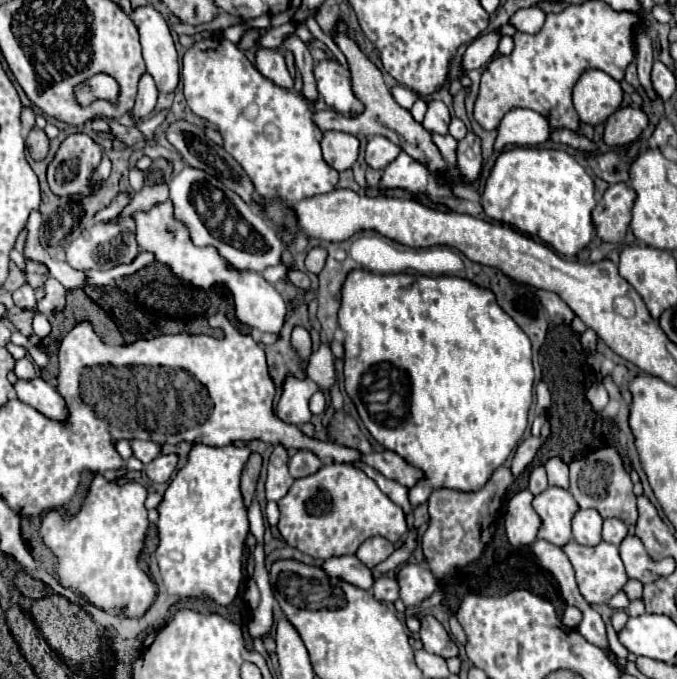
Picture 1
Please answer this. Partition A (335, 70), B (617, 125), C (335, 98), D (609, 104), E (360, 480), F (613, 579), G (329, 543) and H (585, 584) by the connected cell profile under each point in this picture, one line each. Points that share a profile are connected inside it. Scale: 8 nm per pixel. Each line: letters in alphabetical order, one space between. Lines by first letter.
A C
B
D
E G
F H

